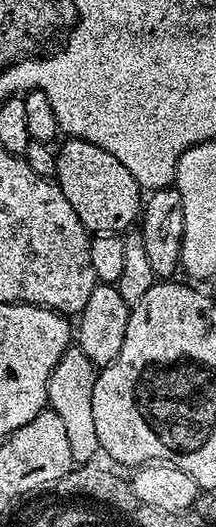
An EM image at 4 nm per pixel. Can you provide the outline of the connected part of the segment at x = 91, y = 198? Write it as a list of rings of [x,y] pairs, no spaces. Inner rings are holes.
[[[72,137],[64,141],[66,143],[55,151],[55,182],[61,188],[63,197],[71,201],[75,217],[79,217],[85,230],[90,233],[112,235],[128,232],[132,228],[129,226],[138,222],[143,206],[143,189],[135,177],[131,177],[129,170],[116,157],[111,157],[111,153],[99,149],[99,145]]]

